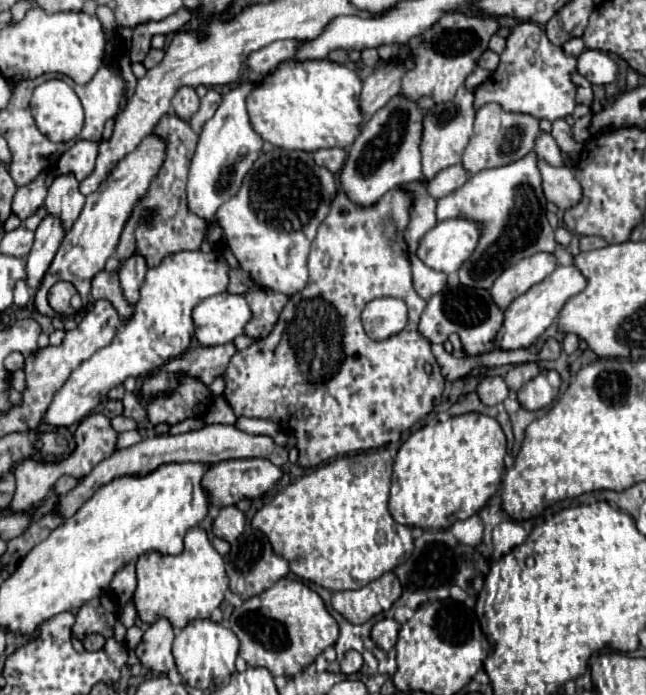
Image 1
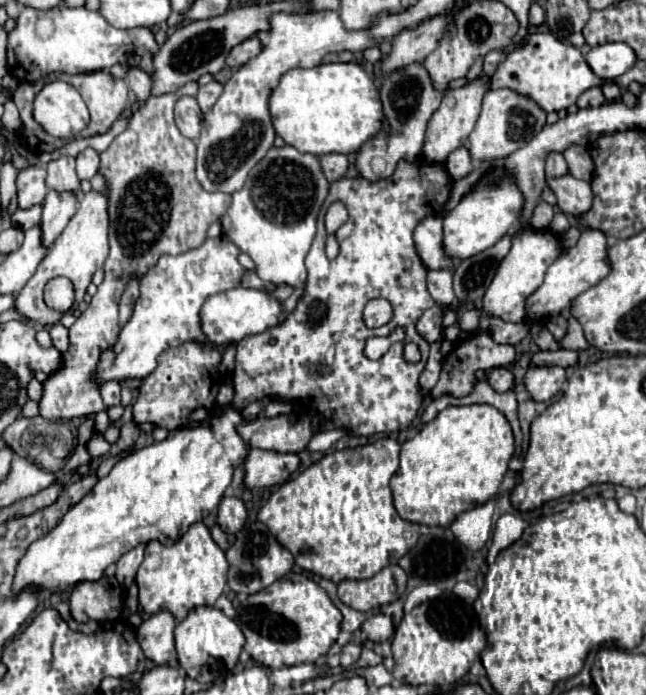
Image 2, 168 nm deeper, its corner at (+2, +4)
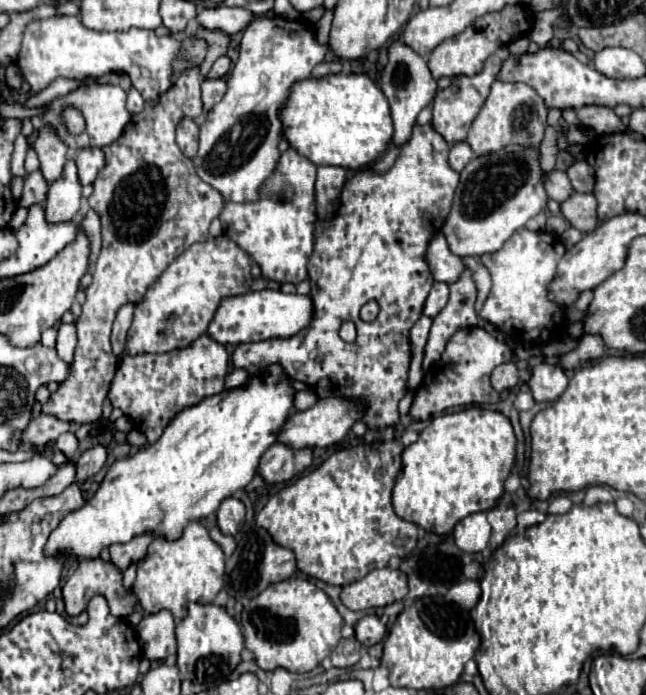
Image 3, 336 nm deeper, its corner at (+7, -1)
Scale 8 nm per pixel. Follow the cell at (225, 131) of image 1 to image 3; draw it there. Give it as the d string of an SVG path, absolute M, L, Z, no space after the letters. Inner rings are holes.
M256 16L244 30L240 42L240 58L234 64L230 78L226 80L228 90L224 98L206 112L206 120L200 126L200 148L194 156L194 168L200 180L216 188L226 202L250 202L258 198L258 186L270 176L280 156L278 142L282 138L282 124L278 110L284 104L288 90L294 82L310 78L310 72L320 64L330 50L330 44L318 42L316 34L302 22L286 20L280 16Z

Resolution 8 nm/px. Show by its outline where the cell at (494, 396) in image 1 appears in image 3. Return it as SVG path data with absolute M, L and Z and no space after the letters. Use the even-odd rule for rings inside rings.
M506 362L506 364L500 364L498 368L494 368L490 382L496 392L512 390L518 384L518 370L516 370L514 362Z

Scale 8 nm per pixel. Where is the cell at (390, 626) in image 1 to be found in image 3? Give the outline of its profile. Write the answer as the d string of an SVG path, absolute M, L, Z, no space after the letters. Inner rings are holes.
M368 614L364 616L356 626L356 640L364 646L374 646L378 642L382 642L382 638L386 636L386 626L380 622L380 618L376 614Z

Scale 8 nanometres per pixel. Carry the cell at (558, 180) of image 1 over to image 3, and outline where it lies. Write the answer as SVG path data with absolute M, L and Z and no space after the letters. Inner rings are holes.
M574 192L568 200L560 204L564 218L582 234L592 232L598 226L596 218L596 198L594 194L580 194Z

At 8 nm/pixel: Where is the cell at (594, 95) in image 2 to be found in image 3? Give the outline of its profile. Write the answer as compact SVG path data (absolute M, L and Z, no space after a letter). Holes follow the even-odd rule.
M582 106L576 110L578 118L582 124L592 126L596 134L614 134L614 132L624 132L626 126L622 120L614 114L612 108L608 106Z

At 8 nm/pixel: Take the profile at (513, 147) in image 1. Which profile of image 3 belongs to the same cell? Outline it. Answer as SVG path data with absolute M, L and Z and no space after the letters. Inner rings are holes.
M496 80L490 88L490 94L478 112L476 120L468 130L468 144L476 156L492 154L502 150L504 146L518 144L518 146L540 146L546 130L546 114L548 108L544 100L522 82L500 82Z

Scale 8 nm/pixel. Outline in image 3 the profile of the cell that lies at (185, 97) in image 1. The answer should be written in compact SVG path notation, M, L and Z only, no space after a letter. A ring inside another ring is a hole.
M182 118L176 126L176 144L188 158L194 158L198 150L198 124L192 118Z

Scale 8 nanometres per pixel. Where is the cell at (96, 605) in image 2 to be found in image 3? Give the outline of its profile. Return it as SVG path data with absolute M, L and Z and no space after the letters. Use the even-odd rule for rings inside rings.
M102 558L82 560L80 566L76 568L76 572L68 578L68 582L66 582L64 588L62 588L62 596L64 596L64 604L66 604L68 616L78 616L80 612L84 612L86 606L88 606L88 602L90 602L96 594L100 594L100 596L104 596L104 598L108 600L110 612L112 612L116 618L126 618L128 614L134 612L136 598L124 590L124 586L122 586L122 572L116 570L116 566L114 566L112 562L104 562Z

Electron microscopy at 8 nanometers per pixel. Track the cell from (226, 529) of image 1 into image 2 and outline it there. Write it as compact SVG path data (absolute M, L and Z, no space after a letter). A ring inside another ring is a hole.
M227 495L223 497L223 501L219 503L219 515L217 515L217 523L225 533L237 533L247 519L247 511L245 505L239 497Z

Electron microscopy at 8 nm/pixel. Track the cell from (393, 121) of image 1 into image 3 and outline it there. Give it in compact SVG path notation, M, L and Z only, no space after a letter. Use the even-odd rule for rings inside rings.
M394 42L388 48L388 64L384 66L382 74L380 74L380 88L390 104L390 112L392 112L392 122L394 122L394 136L392 136L392 144L394 146L404 146L410 136L412 136L412 128L416 124L418 114L434 100L436 92L438 92L438 82L432 78L428 64L422 56L418 56L412 48L408 48L402 42Z

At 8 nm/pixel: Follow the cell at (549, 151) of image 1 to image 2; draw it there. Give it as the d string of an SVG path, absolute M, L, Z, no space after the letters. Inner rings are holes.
M551 153L547 157L547 177L563 177L567 173L567 161L561 153Z

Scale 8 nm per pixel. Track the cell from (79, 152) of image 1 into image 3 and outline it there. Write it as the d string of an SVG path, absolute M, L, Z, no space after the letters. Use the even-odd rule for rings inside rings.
M82 148L74 160L78 166L78 178L82 186L92 184L98 170L104 166L104 154L100 148Z

